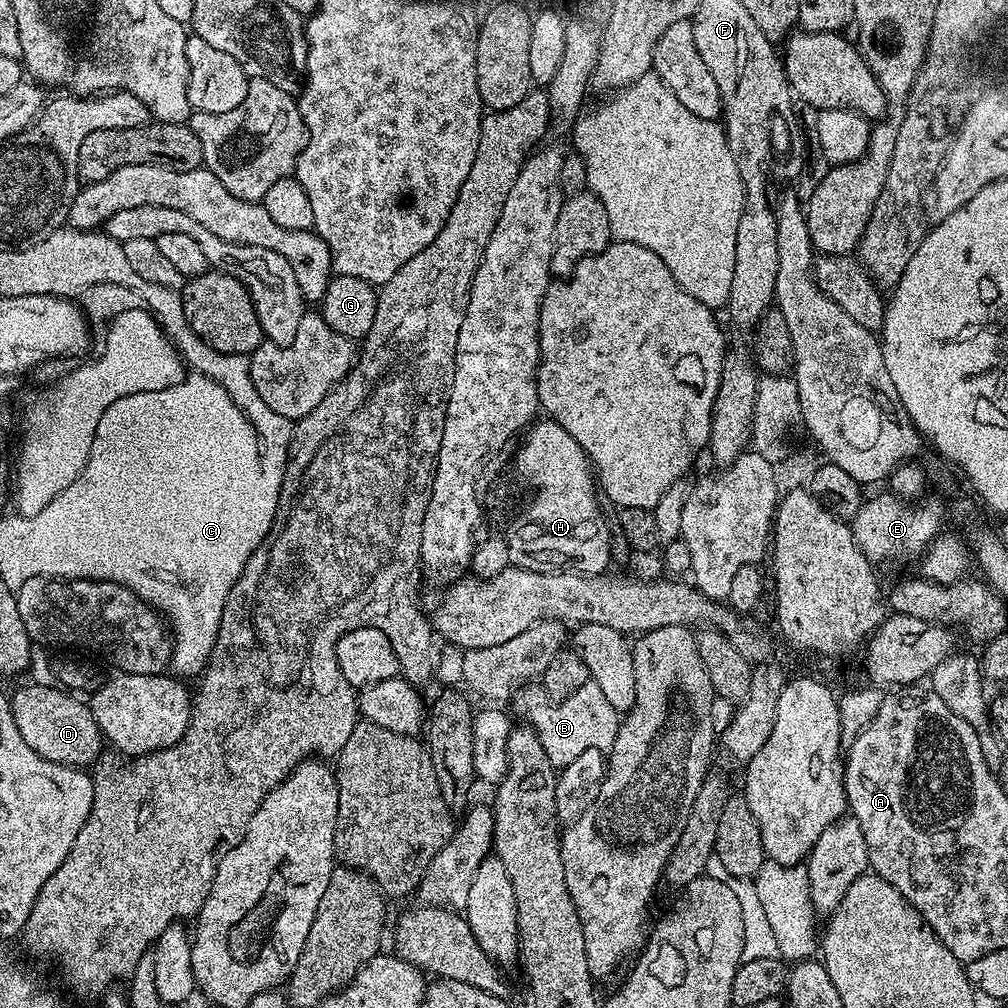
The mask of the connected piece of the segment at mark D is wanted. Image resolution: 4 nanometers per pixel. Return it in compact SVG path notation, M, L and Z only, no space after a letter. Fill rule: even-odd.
M28 684L11 693L14 726L18 726L22 742L26 742L26 746L30 746L30 750L37 752L44 760L73 766L95 765L102 755L100 747L106 744L98 722L94 722L91 707L76 697L79 695L60 688L51 688L48 684Z

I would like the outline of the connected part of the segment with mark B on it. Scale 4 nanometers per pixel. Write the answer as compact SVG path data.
M593 682L583 684L574 694L565 700L553 702L545 694L543 687L524 686L511 697L510 704L516 707L520 716L525 716L527 727L536 731L538 742L542 742L542 750L546 750L546 758L550 758L553 768L559 770L570 766L574 758L591 748L607 749L620 729L621 713L610 706L609 700Z

